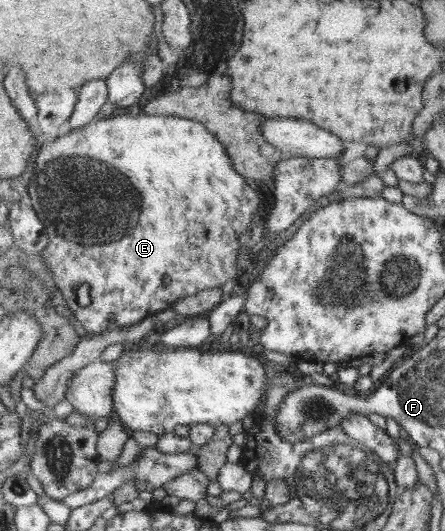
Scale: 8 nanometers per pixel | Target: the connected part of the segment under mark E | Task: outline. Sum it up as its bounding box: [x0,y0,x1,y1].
[27,112,263,334]

